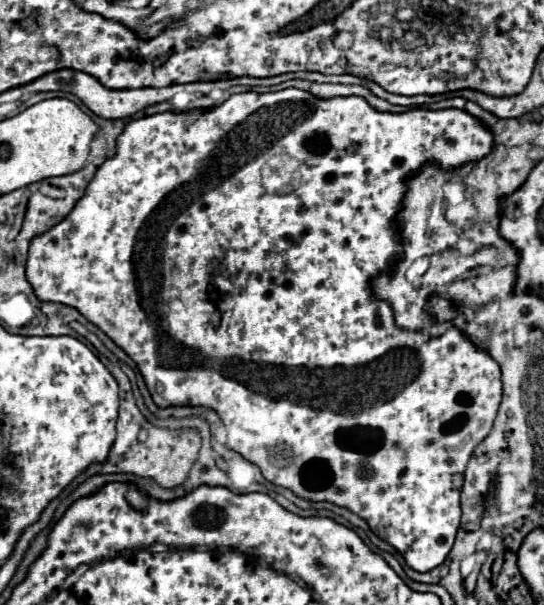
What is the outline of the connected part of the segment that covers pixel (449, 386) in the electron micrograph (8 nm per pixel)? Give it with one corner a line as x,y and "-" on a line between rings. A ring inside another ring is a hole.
283,89
283,91
277,91
277,93
255,93
255,91
247,91
247,93
237,93
237,95
231,95
231,97
229,97
229,99
227,99
227,101
225,101
225,103
221,103
221,105
217,105
217,107
211,107
211,109
201,109
201,108
198,108
198,109
193,109
193,111
185,111
185,113
173,113
173,111
165,111
165,113
155,113
155,115
149,115
149,117
141,117
141,119
133,119
133,121
129,121
129,123
127,123
127,125
125,125
125,127
123,127
123,133
121,133
121,135
119,135
119,137
117,137
117,151
115,151
115,155
113,155
113,157
109,157
109,159
105,159
105,163
103,163
103,165
101,165
101,167
99,167
99,169
97,169
97,173
95,173
95,179
93,179
93,181
91,181
91,183
89,183
89,187
87,187
87,191
85,191
85,195
83,195
83,197
81,197
81,199
79,199
79,201
77,201
77,205
75,205
75,207
73,207
73,211
71,211
71,213
69,213
69,215
67,215
67,217
65,217
65,219
63,219
63,221
61,221
61,223
57,223
57,225
53,225
53,227
51,227
51,229
47,229
47,231
45,231
45,233
41,233
41,235
35,235
35,237
33,237
33,239
31,239
31,245
29,245
29,257
27,257
27,281
29,281
29,283
31,283
31,287
33,287
33,291
35,291
35,295
37,295
37,299
39,299
39,301
53,301
53,303
61,303
61,305
69,305
69,307
75,307
75,309
77,309
77,311
79,311
79,313
81,313
81,315
83,315
83,317
87,317
87,319
89,319
89,321
91,321
91,323
93,323
93,325
97,325
97,327
99,327
99,329
101,329
101,331
103,331
103,333
105,333
105,335
107,335
107,337
111,337
111,339
113,339
113,341
115,341
115,343
117,343
117,345
119,345
119,347
121,347
121,349
123,349
123,351
125,351
125,353
127,353
127,355
129,355
129,357
131,357
131,359
133,359
133,361
135,361
135,363
137,363
137,367
139,367
139,371
141,371
141,375
143,375
143,379
145,379
145,383
147,383
147,389
149,389
149,393
151,393
151,397
153,397
153,401
155,401
155,405
157,405
157,407
161,407
161,409
165,409
165,407
207,407
207,409
213,409
213,411
215,411
215,413
217,413
217,415
219,415
219,417
221,417
221,421
223,421
223,425
225,425
225,429
227,429
227,449
233,449
233,451
237,451
237,453
241,453
241,455
243,455
243,457
245,457
245,459
247,459
247,461
251,461
251,463
255,463
255,465
257,465
257,467
259,467
259,469
261,469
261,473
263,473
263,477
265,477
265,479
267,479
267,481
271,481
271,483
273,483
273,485
279,485
279,487
287,487
287,489
291,489
291,491
293,491
293,493
295,493
295,495
297,495
297,497
301,497
301,499
307,499
307,501
327,501
327,503
333,503
333,505
339,505
339,507
345,507
345,509
349,509
349,511
353,511
353,513
355,513
355,515
359,515
359,517
361,517
361,519
365,519
365,521
367,521
367,523
369,523
369,527
371,527
371,531
373,531
373,533
375,533
375,535
377,535
377,537
381,537
381,539
383,539
383,541
387,541
387,543
389,543
389,545
391,545
391,547
395,547
395,549
397,549
397,551
399,551
399,553
401,553
401,555
403,555
403,559
405,559
405,561
407,561
407,565
409,565
409,567
411,567
411,569
415,569
415,571
431,571
431,569
435,569
435,567
437,567
437,565
441,565
441,563
443,563
443,561
445,561
445,557
447,557
447,555
449,555
449,551
451,551
451,547
453,547
453,541
455,541
455,533
457,533
457,527
459,527
459,517
461,517
461,509
459,509
459,491
461,491
461,487
463,487
463,471
465,471
465,465
467,465
467,461
469,461
469,457
471,457
471,453
473,453
473,449
475,449
475,445
477,445
477,443
479,443
479,441
481,441
481,439
485,439
485,435
489,435
489,431
491,431
491,425
493,425
493,419
495,419
495,415
497,415
497,409
499,409
499,403
501,403
501,367
499,367
499,363
497,363
497,361
495,361
495,359
493,359
493,357
491,357
491,355
489,355
489,353
487,353
487,351
485,351
485,349
481,349
481,347
477,347
477,345
475,345
475,343
473,343
473,341
471,341
471,337
469,337
469,335
465,335
465,333
463,333
463,331
461,331
461,329
457,329
457,327
449,327
449,329
447,329
447,331
445,331
445,333
443,333
443,335
439,335
439,337
431,337
431,339
423,339
423,337
419,337
419,335
417,335
417,333
415,333
415,331
411,331
411,333
409,333
409,329
401,329
401,327
397,327
397,323
395,323
395,315
393,315
393,309
391,309
391,305
389,305
389,303
387,303
387,301
381,301
381,299
377,299
377,297
375,297
375,291
373,291
373,285
371,285
371,281
373,281
373,279
375,279
375,277
379,277
379,275
383,275
383,273
387,273
387,275
393,275
393,273
395,273
395,267
397,267
397,263
399,263
399,261
401,261
401,259
403,259
403,243
401,243
401,235
399,235
399,221
397,221
397,215
399,215
399,211
403,211
403,201
401,201
401,199
403,199
403,197
405,197
405,193
407,193
407,181
409,181
409,179
411,179
411,177
415,177
415,175
419,175
419,171
421,171
421,167
423,167
423,165
425,165
425,163
429,163
429,161
435,161
435,163
437,163
437,165
439,165
439,167
441,167
441,169
443,169
443,171
453,171
453,169
459,169
459,167
463,167
463,165
467,165
467,163
473,163
473,161
481,161
481,159
483,159
483,157
485,157
485,155
489,155
489,153
491,153
491,149
493,149
493,145
495,145
495,141
493,141
493,131
491,131
491,129
489,129
489,127
487,127
487,125
485,125
485,123
483,123
483,121
481,121
481,119
477,119
477,117
473,117
473,115
469,115
469,113
467,113
467,111
463,111
463,109
441,109
441,111
431,111
431,109
411,109
411,111
405,111
405,113
383,113
383,111
377,111
377,109
375,109
375,107
371,107
371,105
369,105
369,103
367,103
367,101
365,101
365,99
363,99
363,97
331,97
331,99
317,99
317,97
313,97
313,95
309,95
309,91
301,91
301,89
-
295,111
317,111
317,115
295,115
-
247,245
251,245
251,251
245,251
245,247
247,247
-
283,265
287,265
287,267
289,267
289,271
287,271
287,273
281,273
281,267
283,267
-
217,267
219,267
219,269
223,269
223,271
225,271
225,273
229,273
229,277
231,277
231,281
233,281
233,283
235,283
235,285
237,285
237,287
239,287
239,289
241,289
241,293
239,293
239,290
237,290
237,288
236,288
236,287
235,287
235,286
234,286
234,285
233,285
233,283
232,283
232,282
231,282
231,281
230,281
230,280
229,280
229,278
228,278
228,277
227,277
227,276
225,276
225,275
224,275
224,274
221,274
221,273
219,273
219,272
215,272
215,274
214,274
214,279
213,279
213,281
212,281
212,289
211,289
211,290
210,290
210,292
209,292
209,293
208,293
208,295
207,295
207,289
209,289
209,281
211,281
211,275
213,275
213,269
217,269

